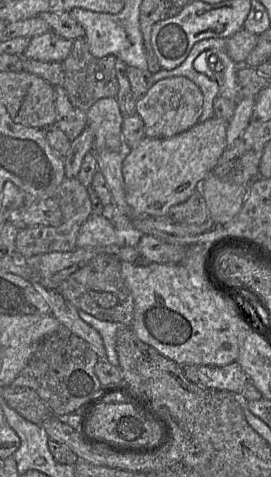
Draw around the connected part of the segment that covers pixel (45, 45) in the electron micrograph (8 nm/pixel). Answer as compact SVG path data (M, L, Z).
M52 31L30 38L23 58L42 62L63 62L70 54L74 41L64 39Z

